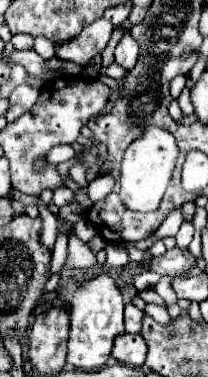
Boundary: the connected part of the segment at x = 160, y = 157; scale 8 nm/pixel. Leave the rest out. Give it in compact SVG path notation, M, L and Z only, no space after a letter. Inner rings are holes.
M148 126L144 130L144 134L134 140L126 154L124 154L124 162L122 162L122 170L120 170L120 198L122 202L136 212L152 212L158 208L164 190L170 182L174 164L176 164L176 156L178 156L178 146L174 136L158 126Z

